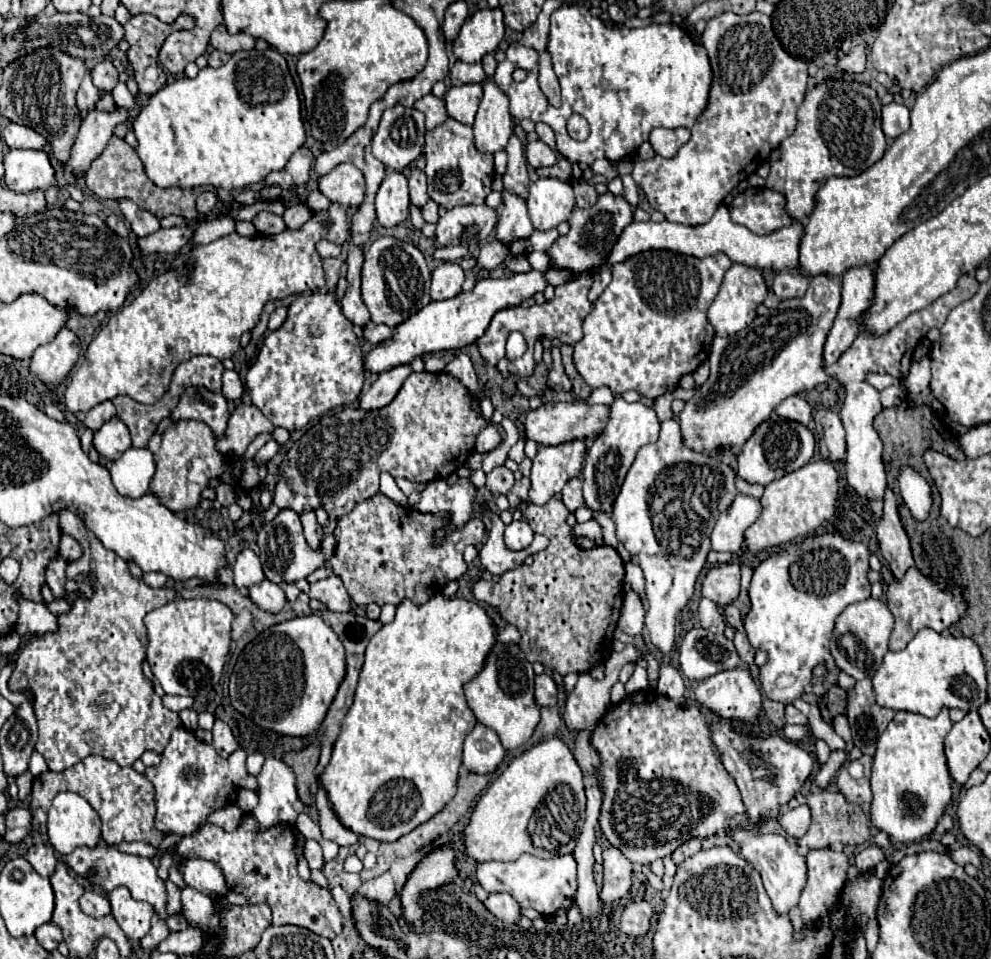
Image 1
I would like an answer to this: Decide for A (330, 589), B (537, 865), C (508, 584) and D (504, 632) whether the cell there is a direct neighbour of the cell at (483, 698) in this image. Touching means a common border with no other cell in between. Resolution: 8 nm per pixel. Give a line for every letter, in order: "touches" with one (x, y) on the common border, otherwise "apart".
A: apart
B: apart
C: touches (524, 653)
D: touches (507, 642)

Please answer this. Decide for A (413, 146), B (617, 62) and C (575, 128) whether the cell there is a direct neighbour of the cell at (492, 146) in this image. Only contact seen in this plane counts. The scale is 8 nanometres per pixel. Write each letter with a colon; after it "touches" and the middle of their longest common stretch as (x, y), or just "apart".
A: apart
B: touches (506, 96)
C: apart

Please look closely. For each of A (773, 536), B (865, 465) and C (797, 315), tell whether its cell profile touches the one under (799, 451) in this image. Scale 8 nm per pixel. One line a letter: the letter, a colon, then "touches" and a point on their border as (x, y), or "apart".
A: touches (789, 472)
B: apart
C: touches (754, 431)

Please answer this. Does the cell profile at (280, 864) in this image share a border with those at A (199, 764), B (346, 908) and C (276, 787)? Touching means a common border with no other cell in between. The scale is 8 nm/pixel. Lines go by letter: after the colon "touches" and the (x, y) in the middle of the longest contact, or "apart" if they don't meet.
A: touches (192, 834)
B: touches (336, 905)
C: touches (269, 826)

